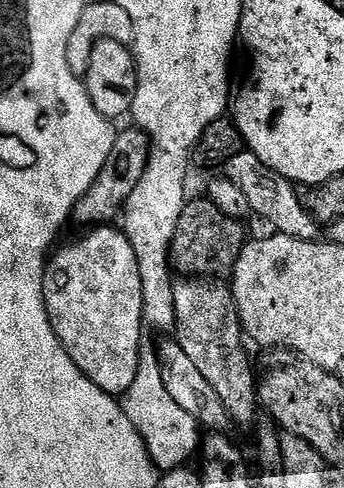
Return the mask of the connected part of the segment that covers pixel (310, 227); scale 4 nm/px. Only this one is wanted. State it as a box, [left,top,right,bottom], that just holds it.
[223,152,319,242]

